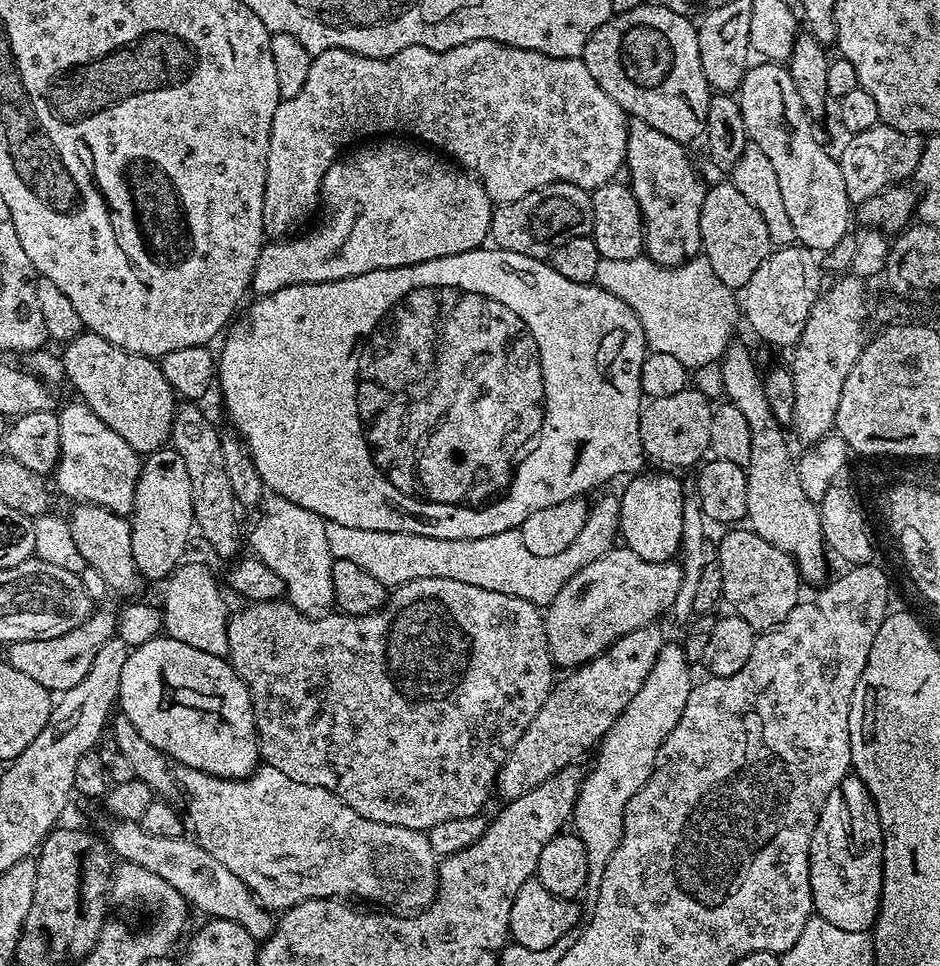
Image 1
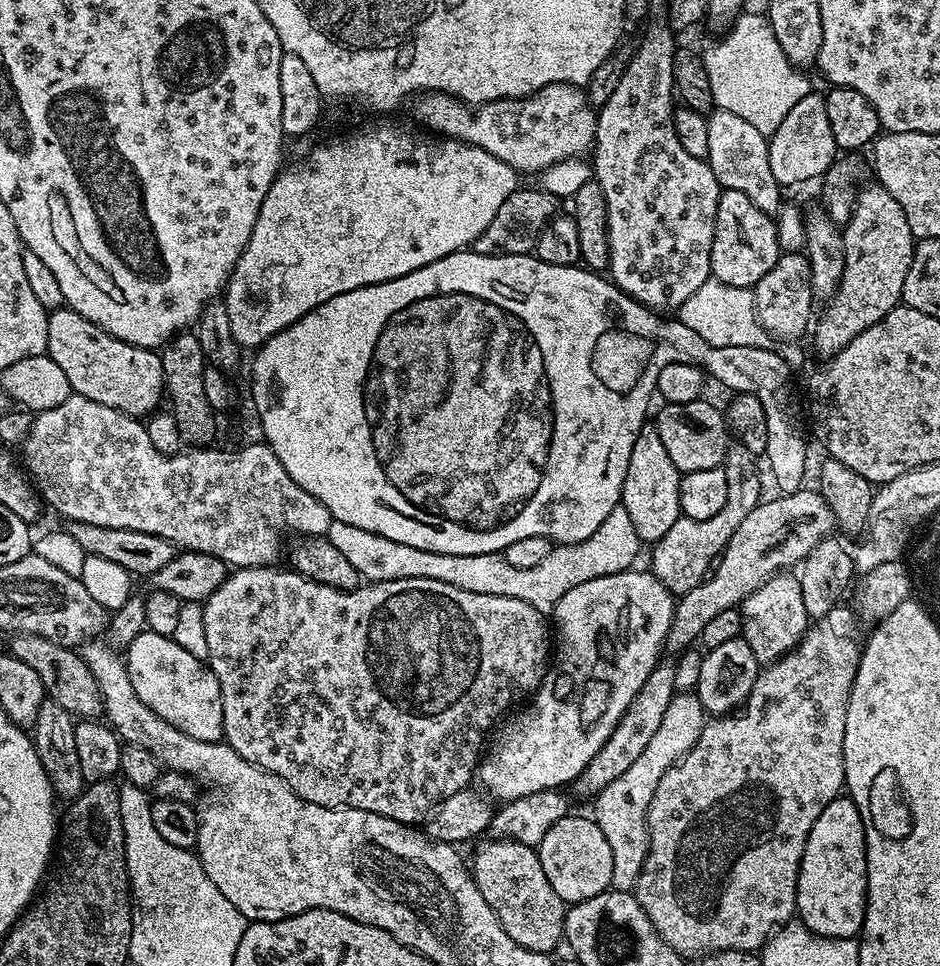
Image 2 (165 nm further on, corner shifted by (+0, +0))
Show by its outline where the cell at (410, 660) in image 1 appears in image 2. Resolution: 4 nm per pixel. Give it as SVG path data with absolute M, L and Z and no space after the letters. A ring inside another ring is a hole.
M280 567L238 568L229 571L228 576L218 586L218 590L214 590L212 594L202 601L204 609L202 623L206 625L206 643L208 645L206 663L211 668L214 678L218 678L220 689L222 690L223 739L234 751L242 754L242 758L246 758L246 762L256 764L263 772L269 772L278 778L282 778L296 791L296 795L301 796L306 802L317 804L318 806L326 806L327 808L357 808L374 814L382 814L386 818L394 818L403 824L419 825L431 813L433 808L438 807L446 798L450 798L450 794L458 794L458 790L467 788L473 783L474 777L478 772L478 765L482 759L482 753L486 748L486 733L509 709L519 705L525 698L531 697L536 689L540 687L540 683L543 682L544 673L550 667L550 628L549 625L548 628L544 625L544 620L546 620L545 613L534 610L534 606L530 606L530 602L522 602L522 598L510 598L509 596L499 596L498 594L474 594L470 590L462 590L453 584L434 582L434 578L378 580L365 583L358 588L351 588L347 592L346 590L338 590L334 586L322 586L322 582L314 582L298 571Z

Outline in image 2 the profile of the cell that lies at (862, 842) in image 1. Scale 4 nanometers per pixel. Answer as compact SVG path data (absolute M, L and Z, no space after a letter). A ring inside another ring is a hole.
M837 798L818 814L818 822L810 826L804 853L800 859L796 883L796 910L799 923L805 924L815 936L846 938L851 940L861 935L864 926L864 907L868 897L866 874L866 834L862 814L851 798Z

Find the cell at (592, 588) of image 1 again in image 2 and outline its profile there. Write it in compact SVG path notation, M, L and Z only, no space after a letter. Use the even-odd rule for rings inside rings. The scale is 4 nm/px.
M732 442L728 445L728 455L724 457L723 469L726 474L726 506L714 514L714 518L686 518L681 516L660 540L651 545L653 576L663 582L677 597L685 596L694 586L701 584L709 575L714 561L730 542L734 530L742 526L746 514L762 502L760 496L760 472L756 469L757 453L746 450L746 446Z

